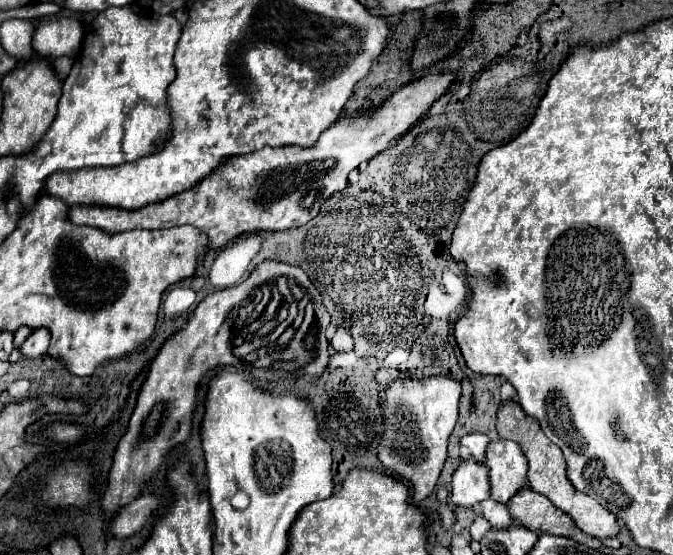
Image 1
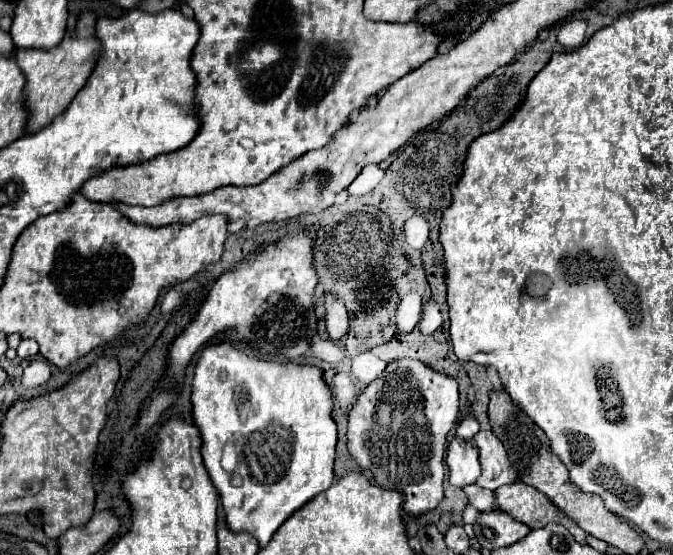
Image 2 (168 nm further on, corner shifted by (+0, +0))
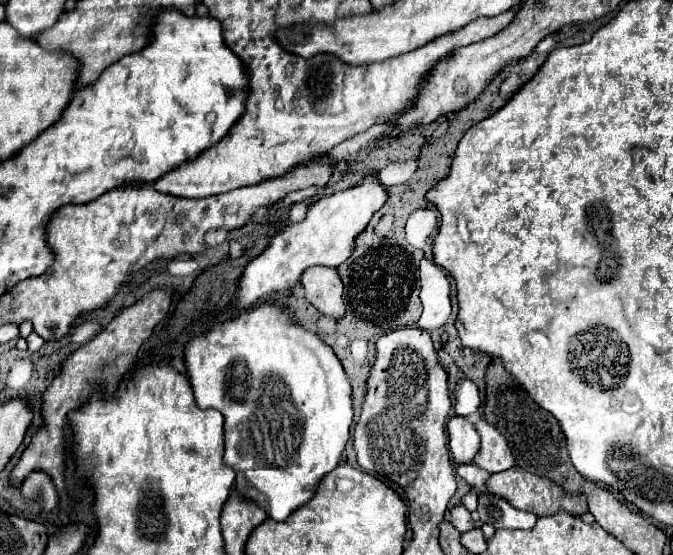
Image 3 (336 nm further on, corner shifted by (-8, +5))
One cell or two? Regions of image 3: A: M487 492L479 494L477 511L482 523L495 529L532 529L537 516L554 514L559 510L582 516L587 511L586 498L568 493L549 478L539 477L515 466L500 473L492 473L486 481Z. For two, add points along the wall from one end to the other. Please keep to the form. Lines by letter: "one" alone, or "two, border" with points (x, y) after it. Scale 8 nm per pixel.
A: two, border (487, 492), (502, 496), (512, 505), (537, 515)

